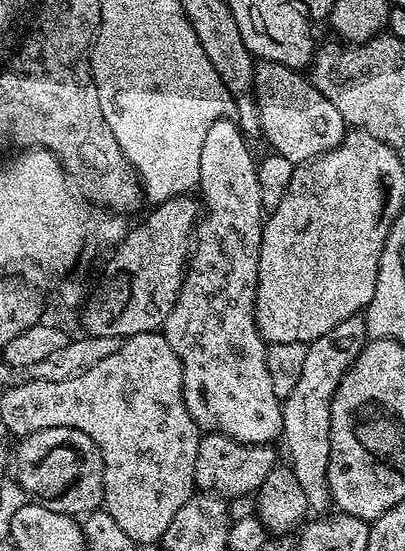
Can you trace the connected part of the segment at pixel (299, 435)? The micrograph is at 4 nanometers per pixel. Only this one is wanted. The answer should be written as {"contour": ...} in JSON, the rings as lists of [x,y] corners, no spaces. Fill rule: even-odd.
{"contour":[[[360,314],[347,317],[347,321],[335,325],[335,329],[323,333],[323,337],[308,344],[307,361],[303,361],[299,382],[281,404],[281,439],[289,454],[287,465],[295,473],[299,485],[303,485],[303,494],[307,496],[307,505],[313,513],[325,513],[331,507],[327,481],[327,465],[331,457],[331,405],[337,386],[348,373],[349,366],[359,357],[366,342],[365,321]]]}

